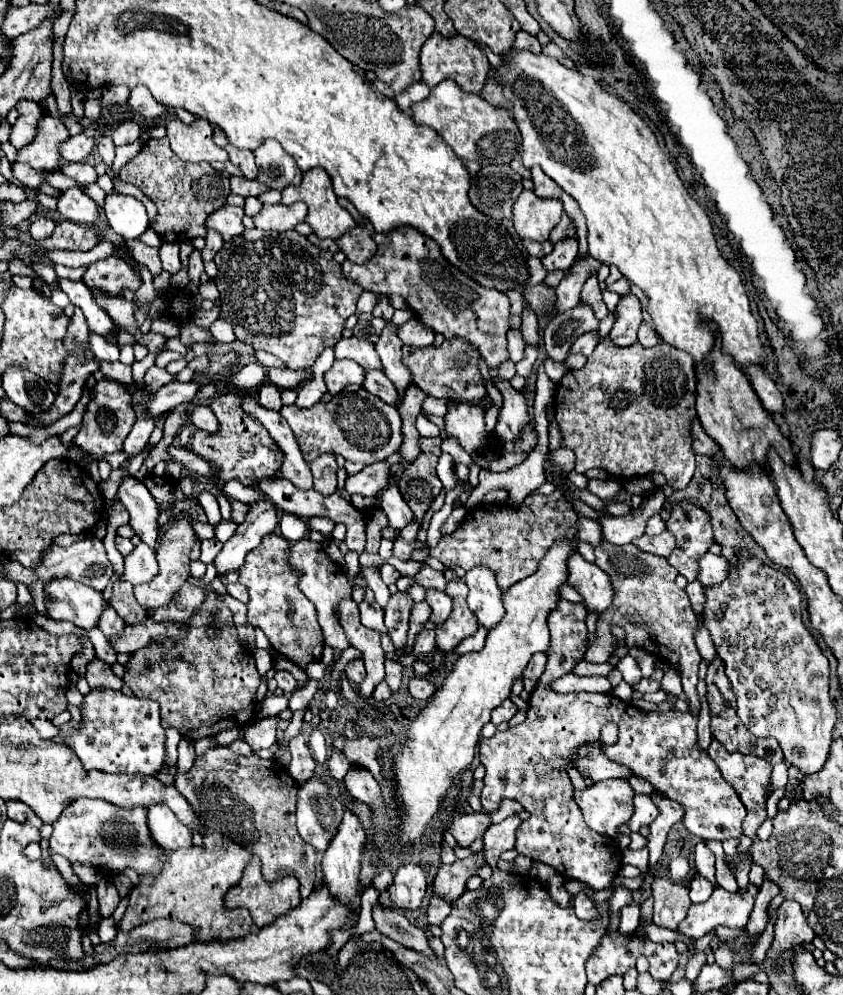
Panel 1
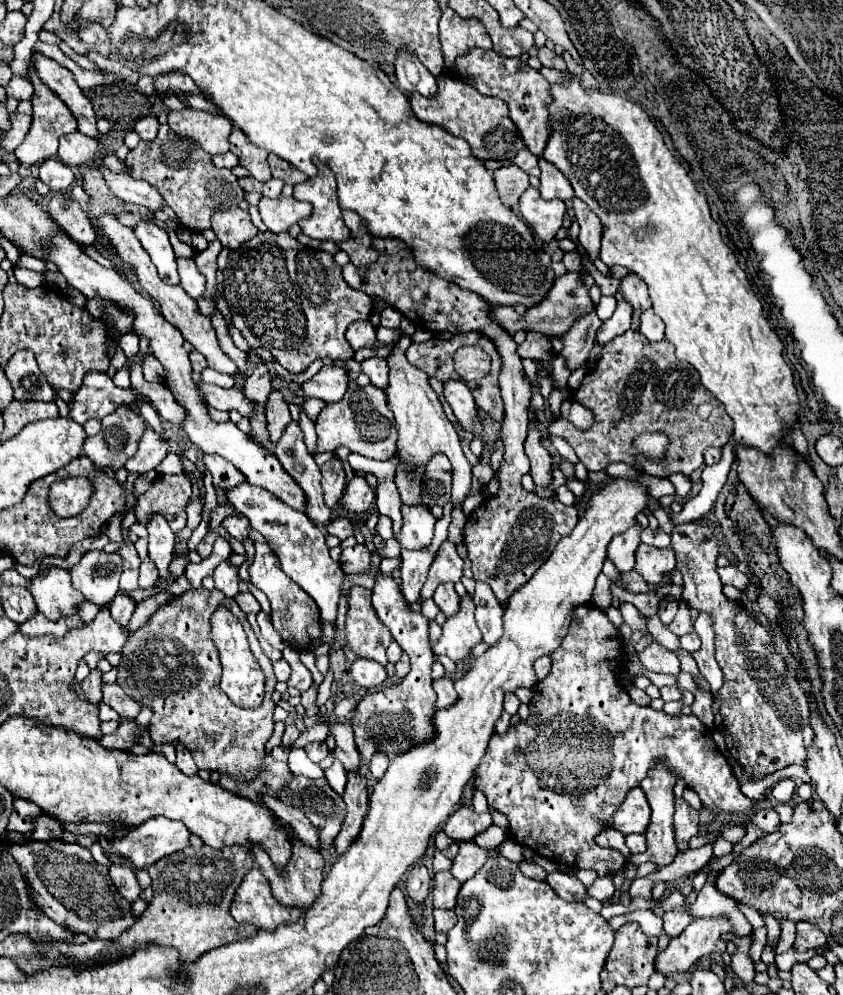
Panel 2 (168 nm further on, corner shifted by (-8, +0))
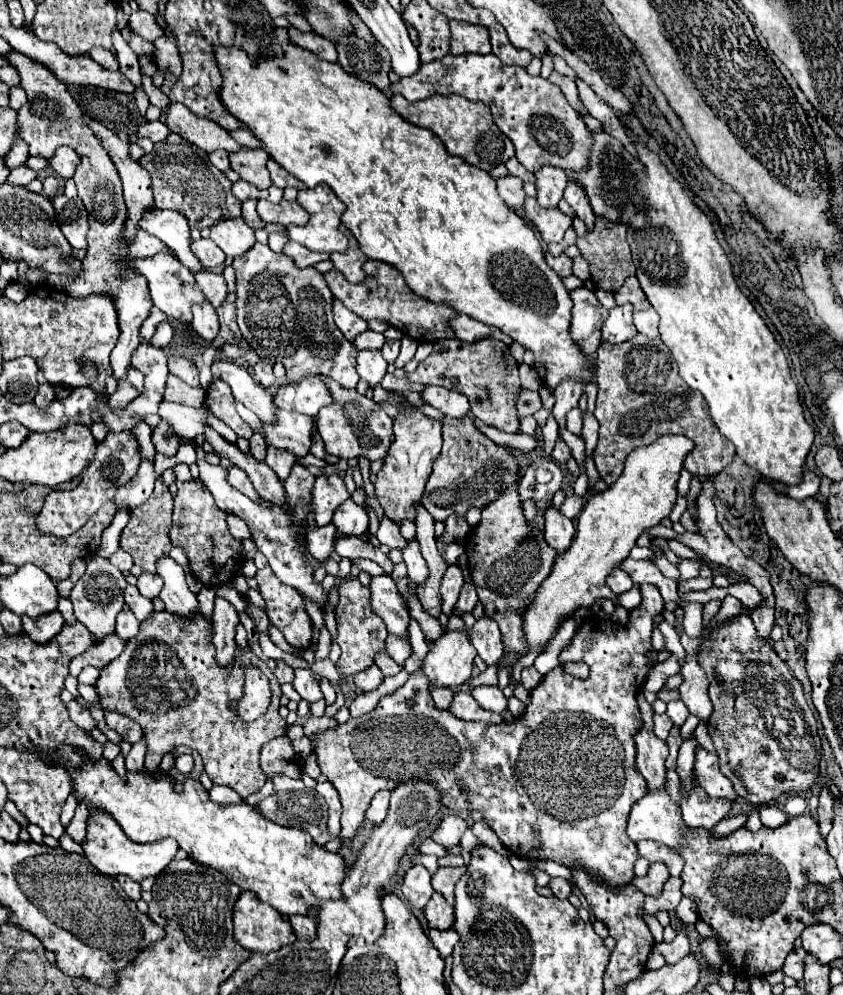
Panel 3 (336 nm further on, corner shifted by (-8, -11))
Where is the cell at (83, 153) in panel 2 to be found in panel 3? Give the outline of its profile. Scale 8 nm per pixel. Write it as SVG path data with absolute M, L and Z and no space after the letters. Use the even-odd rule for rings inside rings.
M59 146L59 148L55 150L55 154L51 156L51 160L49 160L49 166L53 168L53 172L55 172L57 176L65 178L65 180L73 176L77 164L79 164L79 156L75 154L75 150L71 150L71 148L67 148L67 146Z

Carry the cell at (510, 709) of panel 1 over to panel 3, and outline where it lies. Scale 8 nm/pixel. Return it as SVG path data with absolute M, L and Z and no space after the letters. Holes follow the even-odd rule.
M477 686L471 690L473 698L491 712L505 712L507 710L507 698L503 696L501 688L497 686Z

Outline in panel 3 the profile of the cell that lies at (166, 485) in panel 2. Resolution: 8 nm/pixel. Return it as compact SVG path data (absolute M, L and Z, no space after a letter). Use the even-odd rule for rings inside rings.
M159 478L155 482L155 490L153 490L151 498L145 504L141 504L139 508L135 508L135 512L131 512L131 518L129 518L127 526L121 532L121 540L119 540L121 550L131 554L133 562L137 566L141 566L143 572L153 574L155 566L157 566L157 560L171 552L171 542L169 542L171 512L173 512L173 496L169 492L169 486Z

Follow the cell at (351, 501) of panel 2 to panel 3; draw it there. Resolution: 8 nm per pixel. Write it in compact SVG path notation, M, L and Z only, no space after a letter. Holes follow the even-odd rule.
M347 500L335 510L331 524L335 524L341 536L363 536L369 528L369 516L353 500Z

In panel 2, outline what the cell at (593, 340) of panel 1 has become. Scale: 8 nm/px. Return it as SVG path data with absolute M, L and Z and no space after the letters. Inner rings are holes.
M619 301L615 313L603 321L603 325L597 329L595 333L595 341L597 345L607 345L607 341L611 341L617 335L623 335L629 327L631 327L631 305L627 301Z

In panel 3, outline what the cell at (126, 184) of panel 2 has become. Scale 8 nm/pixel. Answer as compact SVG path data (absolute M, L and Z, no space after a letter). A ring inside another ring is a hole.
M153 208L141 220L141 228L157 236L173 252L173 256L177 256L177 260L195 274L205 270L199 258L191 252L191 234L189 234L187 218L183 214L173 210Z

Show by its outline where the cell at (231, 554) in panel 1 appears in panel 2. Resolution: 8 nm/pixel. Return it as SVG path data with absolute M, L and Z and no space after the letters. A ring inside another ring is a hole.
M221 561L213 571L215 587L223 591L227 597L235 597L239 593L239 567L231 565L231 561Z

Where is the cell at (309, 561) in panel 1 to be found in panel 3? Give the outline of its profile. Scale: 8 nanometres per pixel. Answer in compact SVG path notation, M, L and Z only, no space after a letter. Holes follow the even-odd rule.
M195 444L195 450L197 450L197 466L199 466L199 478L203 480L203 484L207 484L209 492L213 494L217 506L225 512L233 512L235 516L239 516L241 520L245 520L245 524L251 528L251 534L255 538L255 544L257 544L257 550L267 558L271 570L275 572L275 576L283 582L283 584L289 584L293 586L295 590L299 590L301 594L307 594L309 598L313 598L319 608L325 606L325 594L323 594L323 588L321 584L317 584L313 580L313 570L305 564L305 560L301 558L301 546L297 544L297 538L295 538L295 528L289 526L287 522L287 516L285 512L279 508L279 506L265 506L265 502L261 504L255 504L251 502L247 496L243 496L239 490L235 490L229 482L227 482L227 470L221 468L221 466L213 466L205 460L205 450L201 446Z

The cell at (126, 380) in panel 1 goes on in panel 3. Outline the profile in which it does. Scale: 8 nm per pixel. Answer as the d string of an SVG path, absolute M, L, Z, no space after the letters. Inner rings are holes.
M163 400L159 408L159 416L173 426L183 440L195 440L203 434L203 428L209 426L207 422L207 410L205 408L191 408L183 404L173 404Z

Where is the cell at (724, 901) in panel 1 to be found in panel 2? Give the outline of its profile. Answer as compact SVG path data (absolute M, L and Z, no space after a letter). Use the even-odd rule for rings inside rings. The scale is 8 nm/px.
M723 915L693 919L691 925L687 925L679 937L673 937L667 949L657 955L655 969L665 975L687 971L699 957L723 951L723 933L733 933L733 925Z

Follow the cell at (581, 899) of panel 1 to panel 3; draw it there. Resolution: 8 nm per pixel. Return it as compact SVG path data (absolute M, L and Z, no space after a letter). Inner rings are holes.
M551 878L551 880L549 880L549 888L553 890L553 894L555 894L559 900L565 900L565 898L571 894L571 884L569 884L565 878Z

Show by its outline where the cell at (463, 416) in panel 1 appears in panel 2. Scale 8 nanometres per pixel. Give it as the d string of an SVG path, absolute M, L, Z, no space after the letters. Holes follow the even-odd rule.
M445 381L445 399L451 405L457 421L465 431L471 431L475 437L483 437L483 423L477 415L477 405L471 391L463 381Z

